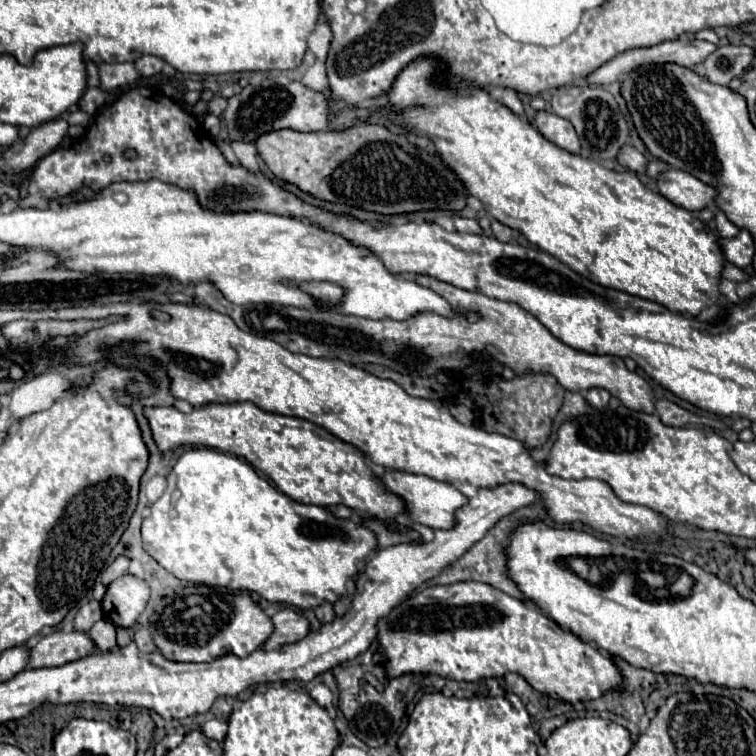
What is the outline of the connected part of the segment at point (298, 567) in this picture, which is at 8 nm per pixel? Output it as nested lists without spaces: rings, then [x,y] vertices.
[[[191,448],[185,450],[179,458],[177,464],[171,468],[169,476],[167,476],[167,490],[163,492],[163,496],[151,506],[151,516],[143,520],[141,524],[141,540],[143,540],[143,548],[145,552],[155,558],[165,570],[169,570],[173,576],[177,576],[179,580],[187,580],[187,582],[195,582],[195,584],[207,584],[207,586],[225,586],[229,590],[247,590],[247,592],[257,592],[259,596],[271,600],[271,602],[281,602],[281,604],[289,604],[295,608],[317,608],[323,602],[335,602],[339,596],[347,594],[347,582],[351,582],[357,574],[357,560],[365,560],[369,556],[375,554],[377,548],[377,538],[371,530],[367,530],[365,526],[361,526],[359,522],[353,520],[339,520],[335,518],[329,510],[321,508],[321,506],[307,506],[301,502],[291,500],[289,496],[285,496],[283,492],[279,492],[277,488],[273,488],[267,480],[259,478],[257,472],[245,462],[239,460],[237,456],[213,450],[213,448]]]

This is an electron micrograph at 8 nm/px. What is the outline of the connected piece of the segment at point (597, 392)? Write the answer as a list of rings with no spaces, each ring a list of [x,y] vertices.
[[[591,388],[587,394],[585,394],[585,400],[589,406],[593,408],[605,408],[609,404],[609,392],[607,390],[601,390],[601,388]]]

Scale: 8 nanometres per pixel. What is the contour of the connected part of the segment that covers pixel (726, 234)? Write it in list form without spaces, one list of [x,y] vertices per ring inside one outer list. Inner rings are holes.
[[[717,212],[715,224],[717,224],[721,238],[735,238],[735,234],[739,234],[739,228],[735,224],[731,224],[723,212]]]

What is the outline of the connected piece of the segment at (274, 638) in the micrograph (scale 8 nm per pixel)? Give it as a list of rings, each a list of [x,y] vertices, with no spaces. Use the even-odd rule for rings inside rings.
[[[281,608],[273,616],[273,624],[275,624],[275,632],[265,642],[263,646],[265,650],[279,650],[281,646],[299,642],[309,634],[309,620],[303,614],[295,612],[293,608]]]

